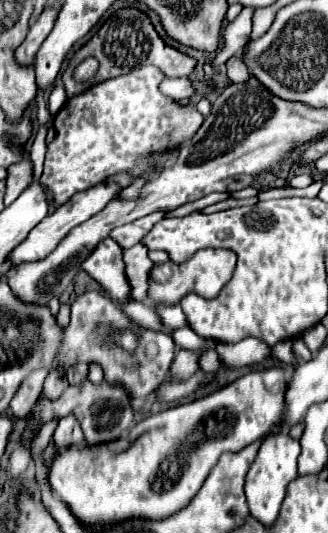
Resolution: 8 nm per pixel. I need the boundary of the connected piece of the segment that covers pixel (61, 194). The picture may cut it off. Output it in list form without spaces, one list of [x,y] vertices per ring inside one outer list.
[[[146,65],[116,79],[96,83],[66,101],[54,119],[56,137],[48,143],[40,179],[54,207],[64,205],[74,193],[104,183],[116,173],[132,171],[136,161],[148,157],[148,153],[164,153],[164,149],[182,147],[184,141],[192,139],[204,115],[194,105],[182,105],[160,93],[162,81],[164,73]]]

